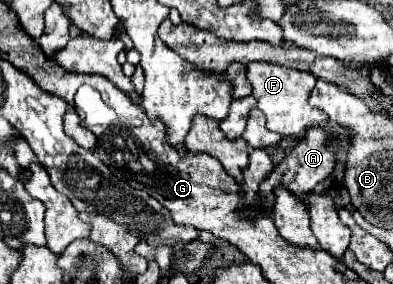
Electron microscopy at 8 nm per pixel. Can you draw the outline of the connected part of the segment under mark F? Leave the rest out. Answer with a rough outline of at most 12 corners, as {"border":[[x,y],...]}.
{"border":[[251,61],[247,79],[267,129],[283,137],[327,125],[307,103],[313,73]]}

